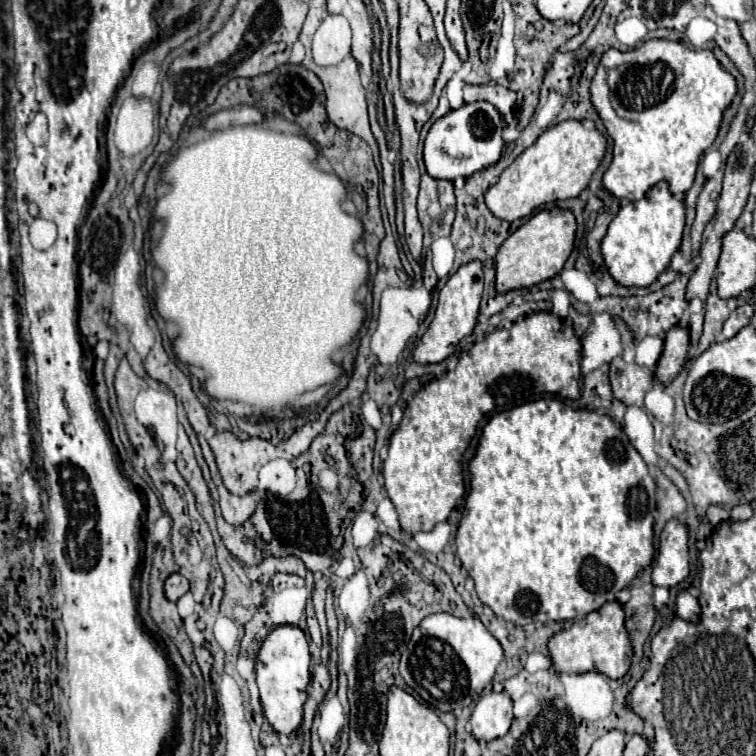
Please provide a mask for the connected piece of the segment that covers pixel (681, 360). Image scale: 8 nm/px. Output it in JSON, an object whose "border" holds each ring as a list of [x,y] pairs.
{"border":[[[674,325],[664,339],[664,351],[656,365],[656,377],[662,385],[668,385],[684,367],[690,351],[690,337],[686,325]]]}

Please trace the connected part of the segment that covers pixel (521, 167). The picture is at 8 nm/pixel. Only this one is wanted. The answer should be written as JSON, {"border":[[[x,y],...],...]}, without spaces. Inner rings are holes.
{"border":[[[568,119],[546,129],[532,147],[524,149],[510,167],[506,167],[494,187],[486,191],[488,209],[504,221],[532,215],[538,207],[578,197],[602,163],[608,149],[606,137],[598,129],[586,129],[582,121]]]}

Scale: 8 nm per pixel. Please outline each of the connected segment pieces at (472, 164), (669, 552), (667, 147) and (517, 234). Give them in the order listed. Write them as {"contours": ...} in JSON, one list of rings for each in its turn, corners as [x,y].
{"contours":[[[[476,101],[470,105],[462,105],[456,111],[450,111],[442,119],[438,119],[426,141],[424,141],[424,165],[430,177],[454,181],[456,177],[472,177],[482,169],[496,165],[500,159],[504,141],[502,141],[504,121],[494,105],[488,101]]],[[[672,519],[660,535],[658,555],[654,559],[652,581],[658,587],[676,587],[690,573],[688,557],[688,525]]],[[[648,39],[642,47],[638,49],[632,49],[632,51],[618,51],[618,49],[608,49],[600,61],[600,67],[592,79],[592,85],[590,85],[590,95],[592,95],[592,105],[594,109],[600,113],[602,121],[604,121],[604,127],[608,131],[608,135],[614,139],[614,159],[608,167],[608,171],[604,173],[604,187],[616,195],[618,199],[630,199],[630,201],[638,201],[640,197],[644,197],[644,193],[656,185],[658,181],[666,179],[670,183],[670,191],[674,195],[678,193],[686,193],[692,183],[694,183],[694,177],[696,177],[696,169],[698,169],[698,163],[700,163],[700,157],[702,153],[716,141],[718,137],[718,131],[720,131],[720,123],[722,123],[722,117],[724,117],[724,111],[730,107],[732,99],[736,97],[738,93],[738,85],[736,85],[736,79],[732,73],[728,73],[720,61],[716,59],[716,55],[710,51],[710,49],[690,49],[686,47],[684,43],[676,43],[676,41],[668,41],[668,39]]],[[[552,207],[532,215],[498,249],[498,255],[496,255],[498,293],[508,293],[520,287],[532,287],[546,279],[556,277],[574,249],[574,239],[576,239],[576,219],[570,209]]]]}

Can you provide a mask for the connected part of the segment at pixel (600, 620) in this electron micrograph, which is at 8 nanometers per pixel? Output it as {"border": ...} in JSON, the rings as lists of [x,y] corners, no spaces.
{"border":[[[610,601],[602,605],[600,611],[590,613],[586,619],[574,621],[570,629],[560,631],[550,639],[548,649],[550,649],[554,669],[560,673],[600,671],[614,679],[624,677],[632,663],[632,641],[628,641],[628,631],[624,629],[622,603]]]}

